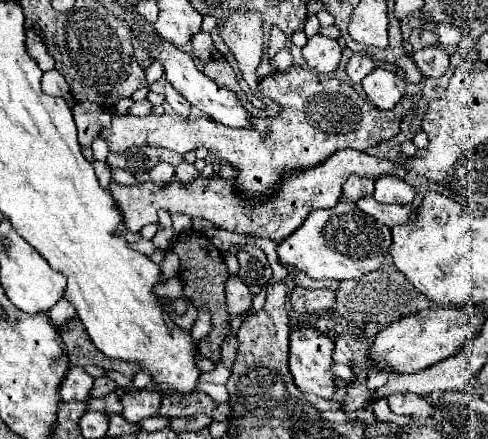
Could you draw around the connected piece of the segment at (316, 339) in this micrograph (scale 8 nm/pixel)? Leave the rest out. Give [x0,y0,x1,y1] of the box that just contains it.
[288,326,338,400]

